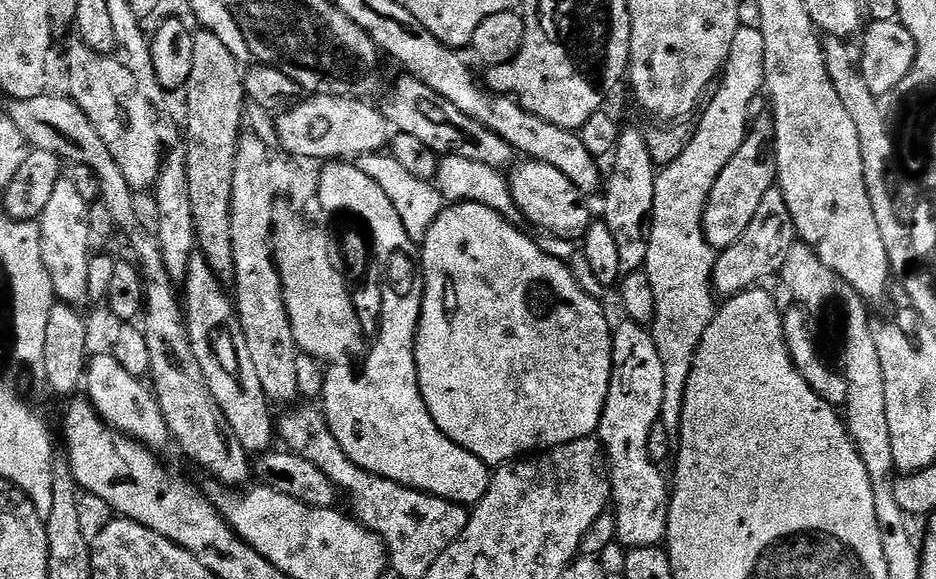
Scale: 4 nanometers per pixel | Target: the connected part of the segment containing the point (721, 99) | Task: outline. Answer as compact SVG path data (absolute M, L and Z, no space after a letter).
M744 27L736 29L728 62L719 77L718 87L711 93L712 101L710 96L703 105L704 113L702 108L699 113L700 121L695 121L686 150L682 150L682 154L678 154L674 162L659 169L658 182L672 192L681 189L685 192L698 192L712 188L718 174L722 174L722 170L731 164L734 154L738 154L740 147L746 143L744 131L748 128L748 107L756 95L761 95L764 82L764 40L760 36L759 27Z

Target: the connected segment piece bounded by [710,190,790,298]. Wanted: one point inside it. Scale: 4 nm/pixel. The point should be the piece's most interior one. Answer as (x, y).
(759, 253)

